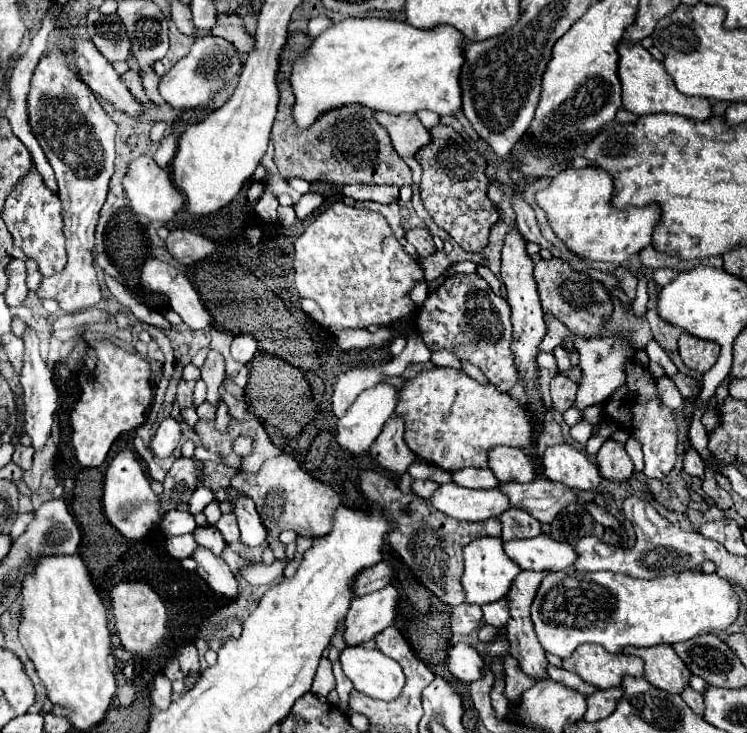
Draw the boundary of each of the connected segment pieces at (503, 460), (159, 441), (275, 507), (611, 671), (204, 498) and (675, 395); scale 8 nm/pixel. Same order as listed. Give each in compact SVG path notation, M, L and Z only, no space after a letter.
M507 446L493 448L493 454L489 454L489 468L499 482L533 482L539 472L539 464L533 456Z
M167 416L159 428L157 428L157 434L155 438L151 440L151 448L157 456L169 456L177 446L179 446L179 440L181 440L181 430L183 430L183 422L179 418L173 418L173 416Z
M281 452L263 462L259 474L237 474L233 488L241 488L257 506L257 512L265 526L279 534L281 530L293 530L299 536L319 538L331 530L331 514L341 504L339 494L321 480L315 480L291 454Z
M585 644L579 646L571 658L563 660L563 668L579 674L587 684L593 684L599 690L621 686L625 676L643 678L643 660L637 656L609 654L601 646Z
M199 482L197 485L197 490L195 490L195 494L193 494L193 498L191 498L191 502L189 502L189 512L191 514L197 514L197 512L201 512L209 502L213 502L214 493L204 486L203 482Z
M661 376L655 380L657 382L657 390L659 390L659 398L661 402L671 410L671 412L677 412L681 406L683 406L683 396L681 392L677 390L677 386L673 384L673 380L669 380L669 376Z

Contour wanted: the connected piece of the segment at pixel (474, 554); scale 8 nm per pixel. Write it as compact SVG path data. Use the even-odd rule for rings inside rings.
M489 536L477 538L471 544L467 544L463 552L465 552L465 574L461 582L465 586L465 602L483 606L487 602L505 598L521 568L505 554L501 538L489 538Z

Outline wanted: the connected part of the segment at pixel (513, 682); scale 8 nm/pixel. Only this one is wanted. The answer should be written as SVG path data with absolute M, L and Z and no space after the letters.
M505 658L505 694L507 694L507 700L513 702L513 698L519 698L525 690L529 690L529 686L533 686L533 678L525 676L519 666L517 666L517 660L513 658Z

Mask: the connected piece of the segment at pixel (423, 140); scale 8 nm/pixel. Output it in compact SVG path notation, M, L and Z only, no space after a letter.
M375 112L377 122L389 132L395 150L403 158L415 156L423 146L431 144L431 134L425 130L417 114L387 114L387 112Z

